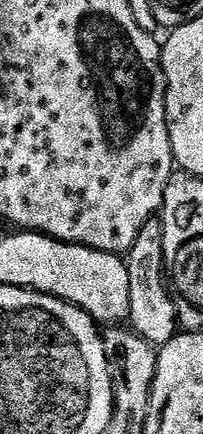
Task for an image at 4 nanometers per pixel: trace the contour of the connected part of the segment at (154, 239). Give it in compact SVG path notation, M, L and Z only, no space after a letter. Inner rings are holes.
M158 217L150 218L138 233L133 248L126 258L129 272L129 306L127 317L132 333L158 348L164 346L178 333L179 325L176 306L172 302L171 293L165 285L164 268L164 232L163 223Z

